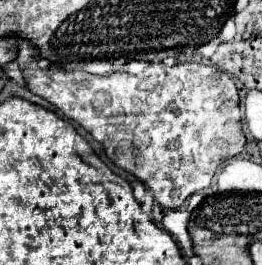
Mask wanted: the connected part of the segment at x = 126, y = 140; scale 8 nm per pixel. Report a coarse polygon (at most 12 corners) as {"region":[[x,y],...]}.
{"region":[[203,63],[27,87],[165,209],[245,149],[235,81]]}

